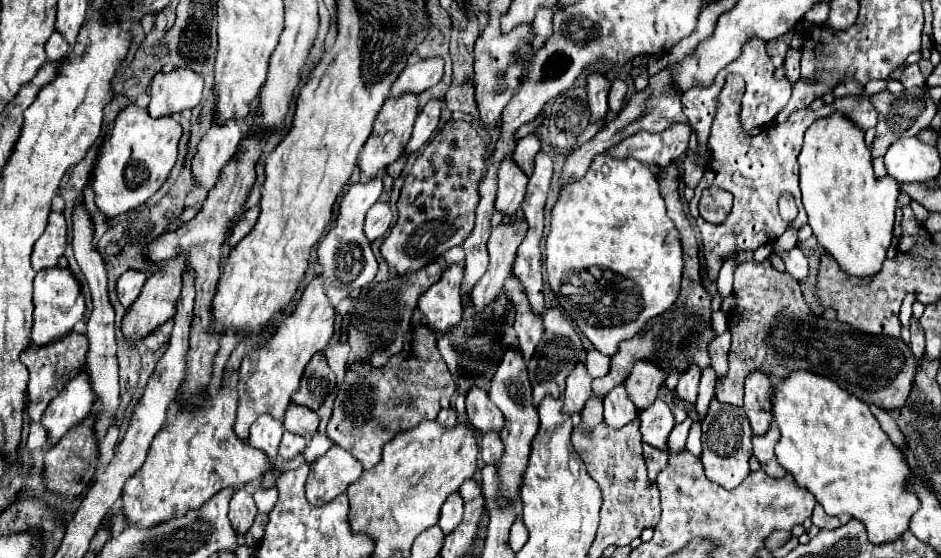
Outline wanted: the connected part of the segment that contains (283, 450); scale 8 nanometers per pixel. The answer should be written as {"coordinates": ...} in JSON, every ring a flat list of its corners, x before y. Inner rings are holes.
{"coordinates":[[289,431,283,433,281,445,279,445,279,457,283,457,283,459,293,459,293,457,299,455,303,449,305,449,305,439,303,439,301,435,295,435,295,433,289,433]]}

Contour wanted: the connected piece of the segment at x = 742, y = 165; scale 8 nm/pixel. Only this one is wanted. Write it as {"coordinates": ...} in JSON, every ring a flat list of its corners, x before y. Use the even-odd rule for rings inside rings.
{"coordinates":[[737,74,728,75,725,85,719,93,719,99,717,99,717,113,715,113,715,121,713,121,711,137,709,137,709,149,712,152,711,160,708,167,705,167,705,175,703,175,701,183,695,189,695,197,689,203,691,215,695,217,697,227,701,231,705,269,707,269,707,275,711,281,717,281,717,275,719,275,723,261,733,251,755,251,759,245,773,243,775,239,779,239,785,233,787,223,779,217,779,211,777,211,777,201,779,201,781,193,789,191,795,195,799,215,793,221,793,227,799,229,807,223,807,213,805,213,803,203,801,203,797,157,799,157,801,147,803,147,803,133,807,131,815,119,825,117,833,111,841,111,843,115,853,119,863,131,875,127,878,122,878,114,874,107,869,105,868,98,859,95,847,95,847,97,835,99,831,105,823,105,821,109,809,109,809,107,801,109,801,111,793,113,785,123,771,125,767,131,761,131,755,137,749,137,741,131,741,125,737,123,737,111,739,111,741,95,744,92,745,82,743,78],[711,185,727,189,735,197,733,209,721,225,711,225,711,223,703,221,703,217,699,215,699,209,697,209,701,191,711,187]]}

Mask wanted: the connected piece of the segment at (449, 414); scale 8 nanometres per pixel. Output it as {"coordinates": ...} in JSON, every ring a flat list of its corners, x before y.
{"coordinates":[[441,409,441,413,439,413,439,417,437,417,437,423,441,425,441,427,455,427,457,425,457,415,455,415,455,411,453,409]]}

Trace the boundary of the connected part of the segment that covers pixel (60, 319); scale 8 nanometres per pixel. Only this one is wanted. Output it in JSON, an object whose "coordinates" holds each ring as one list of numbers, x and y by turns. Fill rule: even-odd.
{"coordinates":[[61,267,41,269,35,275,33,305,35,305,35,311,33,311,33,335,31,335,31,339,41,347,45,343,59,339,61,335,67,335,75,327,75,323,79,319,83,319,83,313,85,313,85,297,81,295,79,281,71,273,71,269,61,269]]}

